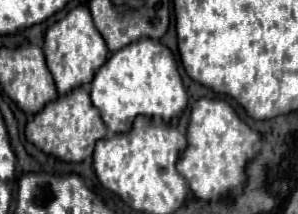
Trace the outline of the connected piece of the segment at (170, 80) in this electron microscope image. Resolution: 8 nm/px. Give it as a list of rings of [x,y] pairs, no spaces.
[[[141,38],[137,42],[131,42],[107,58],[107,62],[97,70],[95,78],[91,80],[91,100],[99,108],[101,118],[109,132],[127,132],[131,128],[131,122],[139,114],[169,122],[173,116],[181,114],[181,110],[187,106],[187,94],[185,94],[185,88],[177,70],[177,62],[171,50],[165,44],[155,42],[151,38]]]

